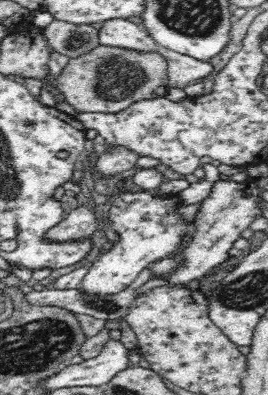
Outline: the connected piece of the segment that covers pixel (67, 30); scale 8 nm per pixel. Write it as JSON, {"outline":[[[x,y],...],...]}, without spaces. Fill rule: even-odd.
{"outline":[[[54,20],[43,28],[43,33],[57,53],[62,53],[70,58],[89,53],[93,47],[100,44],[97,29],[91,24],[77,25]]]}

